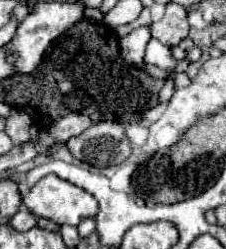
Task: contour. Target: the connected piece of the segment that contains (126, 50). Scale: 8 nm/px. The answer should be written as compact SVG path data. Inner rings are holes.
M141 26L131 34L127 34L125 38L121 38L119 46L121 46L123 60L135 68L145 68L143 56L145 56L145 46L149 38L151 38L151 26Z

